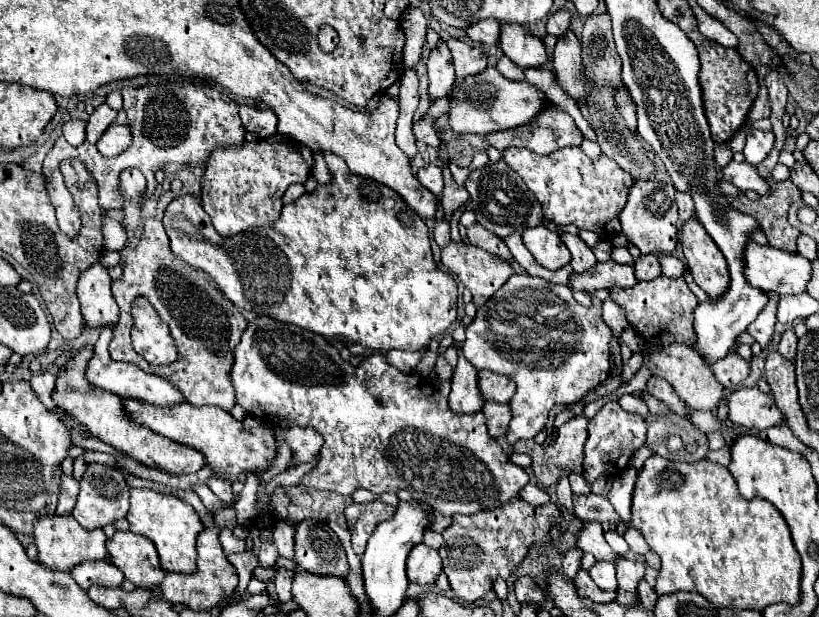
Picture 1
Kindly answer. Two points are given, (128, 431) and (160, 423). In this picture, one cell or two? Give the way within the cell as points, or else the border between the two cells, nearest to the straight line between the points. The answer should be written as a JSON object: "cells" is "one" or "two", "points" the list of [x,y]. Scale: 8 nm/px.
{"cells":"two","points":[[122,398],[123,411],[126,412],[126,416],[130,420],[144,425],[146,428],[157,433],[157,435],[162,435],[191,449]]}

